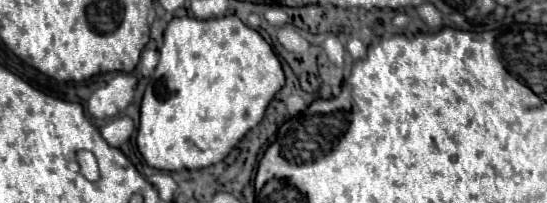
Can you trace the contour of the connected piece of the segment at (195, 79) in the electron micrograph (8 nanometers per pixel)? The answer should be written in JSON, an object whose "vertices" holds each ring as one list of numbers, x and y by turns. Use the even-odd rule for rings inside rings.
{"vertices":[[223,16,223,18,209,18,209,20,195,20,195,18,173,18,167,28,165,28,165,36,163,36,163,46,159,50,159,64,145,88,143,94,143,102,141,102,141,118,139,118,139,130,137,130,137,148,143,156,143,160,157,168,157,170,167,170,167,172,175,172,175,170,199,170,199,168,207,168,211,164,221,162,229,150,253,128,261,122,267,104,271,102,271,98,275,96,275,92,285,84,285,76,281,70,281,62,275,56,275,52,271,50,271,46,263,40,263,36,259,32,255,32,253,28,245,26,237,16]]}

